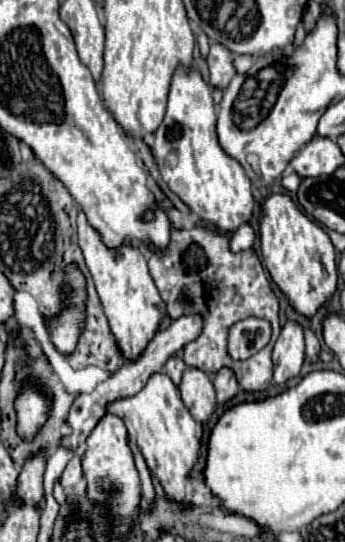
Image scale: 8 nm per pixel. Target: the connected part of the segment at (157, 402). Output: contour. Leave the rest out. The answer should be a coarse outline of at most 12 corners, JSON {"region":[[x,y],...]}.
{"region":[[164,372],[108,402],[166,496],[182,502],[196,422]]}

